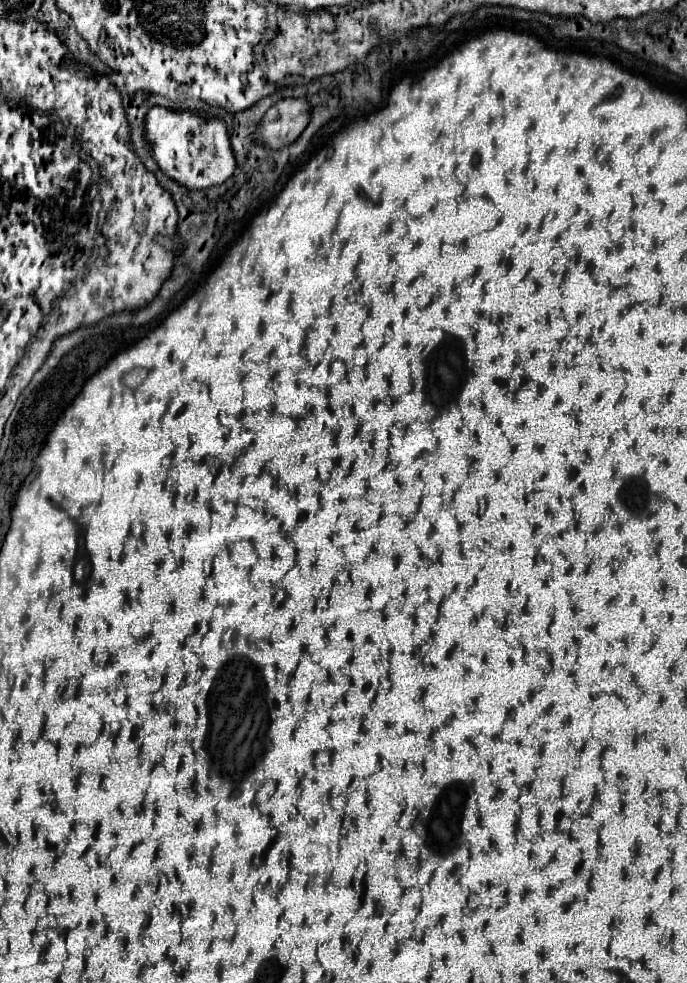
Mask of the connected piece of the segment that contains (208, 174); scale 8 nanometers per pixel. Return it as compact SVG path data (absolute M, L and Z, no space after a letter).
M154 106L144 120L144 140L150 144L150 152L160 170L178 184L200 190L226 182L236 168L234 154L230 150L228 132L222 120L202 118L190 112L172 112L162 106Z

